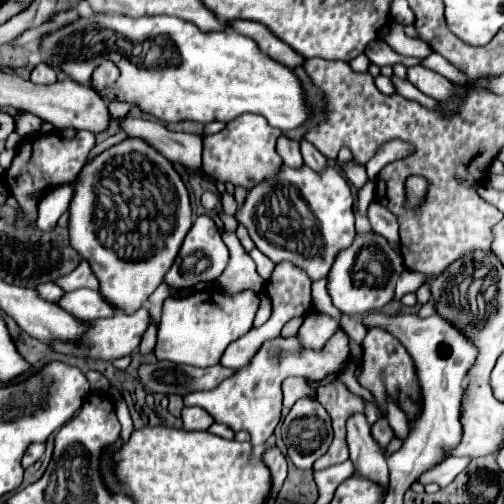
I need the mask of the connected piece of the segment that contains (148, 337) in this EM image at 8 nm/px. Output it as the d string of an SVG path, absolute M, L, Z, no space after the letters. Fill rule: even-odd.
M150 319L148 329L146 329L146 333L142 337L142 343L140 343L140 353L146 355L148 351L154 349L154 345L156 345L156 323L154 323L154 319Z

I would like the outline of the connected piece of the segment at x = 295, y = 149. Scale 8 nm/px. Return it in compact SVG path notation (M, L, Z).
M280 135L278 143L276 143L276 151L282 157L284 165L288 165L288 167L300 167L302 165L302 155L300 155L298 141L292 141L292 139Z

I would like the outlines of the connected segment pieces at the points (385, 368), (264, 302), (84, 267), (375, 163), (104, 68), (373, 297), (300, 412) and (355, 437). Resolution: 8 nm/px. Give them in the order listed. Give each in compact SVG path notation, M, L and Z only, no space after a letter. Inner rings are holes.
M378 327L368 329L368 335L364 339L364 361L362 361L360 385L366 387L374 395L380 411L384 411L384 407L386 407L386 393L392 395L394 401L398 401L400 391L410 391L416 401L422 399L414 371L416 369L412 367L412 359L408 355L408 351L404 351L402 343L394 335L390 335L384 329L378 329Z
M260 298L260 305L253 322L253 326L260 327L261 325L263 325L270 318L271 311L271 300L267 298Z
M82 261L72 273L54 279L54 283L58 287L62 287L64 291L74 291L74 289L80 289L80 287L98 289L98 279L96 279L96 275L92 273L92 269L90 269L90 265L86 261Z
M399 139L389 141L382 145L375 156L366 164L366 172L370 179L377 178L379 172L389 163L395 160L403 159L414 151L414 147Z
M106 61L106 63L102 63L96 69L96 75L92 75L92 87L96 91L100 91L100 87L108 87L108 83L114 83L116 81L116 75L118 75L116 65L110 63L110 61Z
M358 233L354 237L354 243L348 249L342 249L334 259L334 265L332 265L330 273L328 273L328 293L332 297L332 303L342 313L362 315L362 313L366 313L370 309L382 309L386 303L392 301L394 287L396 287L396 281L398 281L402 271L404 271L402 259L392 251L392 247L388 245L388 241L382 235L378 235L378 233ZM366 245L372 245L370 251L380 261L380 269L376 269L374 273L366 271L358 263L358 257L366 249Z
M302 397L294 403L290 413L282 421L280 431L282 431L282 441L288 449L288 457L298 469L312 469L314 461L318 457L322 457L332 443L330 415L326 413L326 409L316 399L310 399L310 397Z
M352 415L346 423L348 427L348 447L350 447L350 461L354 469L364 477L376 483L378 487L388 487L388 467L386 457L380 445L372 439L370 425L364 415Z

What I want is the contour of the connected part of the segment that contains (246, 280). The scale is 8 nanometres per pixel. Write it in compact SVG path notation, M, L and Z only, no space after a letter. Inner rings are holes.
M222 229L222 239L224 239L226 247L230 249L230 263L228 263L226 271L222 273L222 277L218 279L218 289L224 291L226 295L236 295L238 291L244 291L244 289L260 293L264 289L266 281L258 275L256 263L240 245L236 231Z

